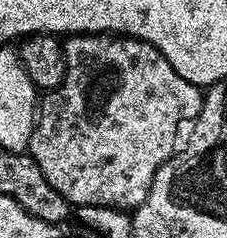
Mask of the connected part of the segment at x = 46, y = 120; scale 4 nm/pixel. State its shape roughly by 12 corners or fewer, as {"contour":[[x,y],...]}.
{"contour":[[63,41],[29,155],[68,206],[134,211],[204,90],[157,47]]}

